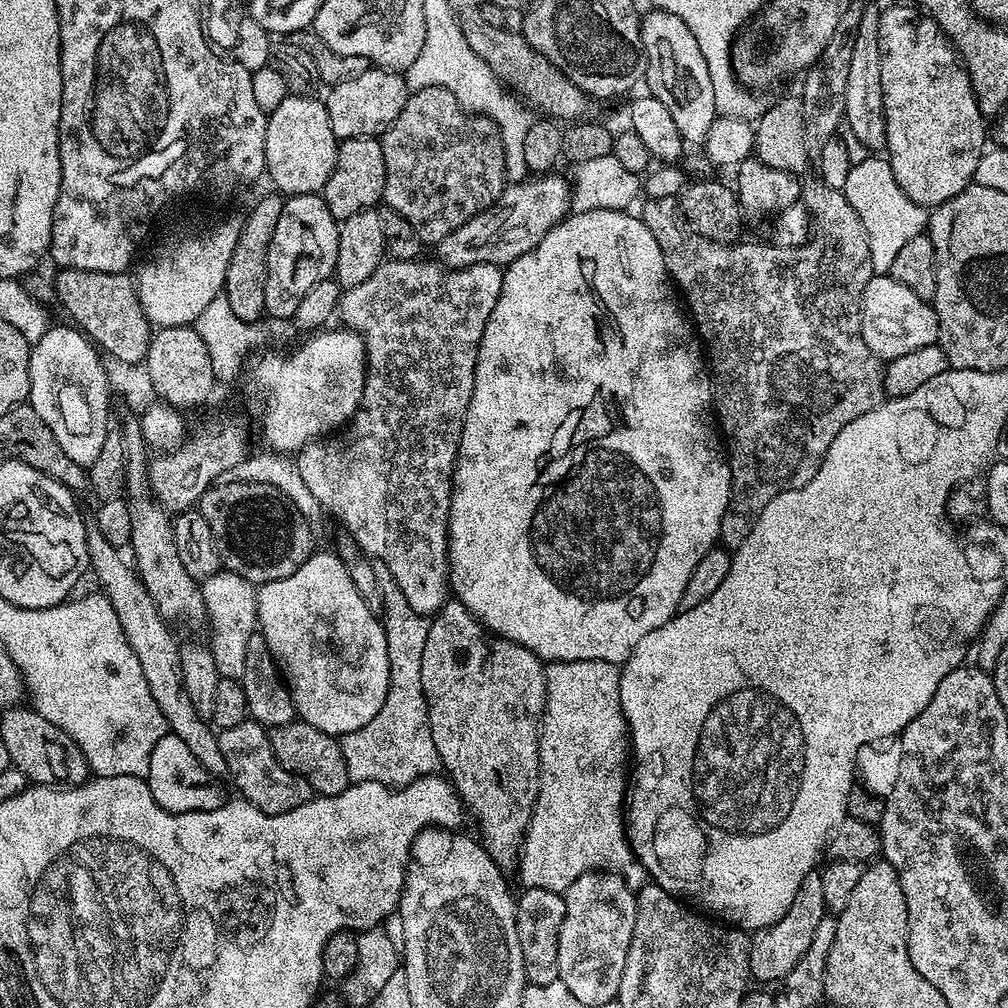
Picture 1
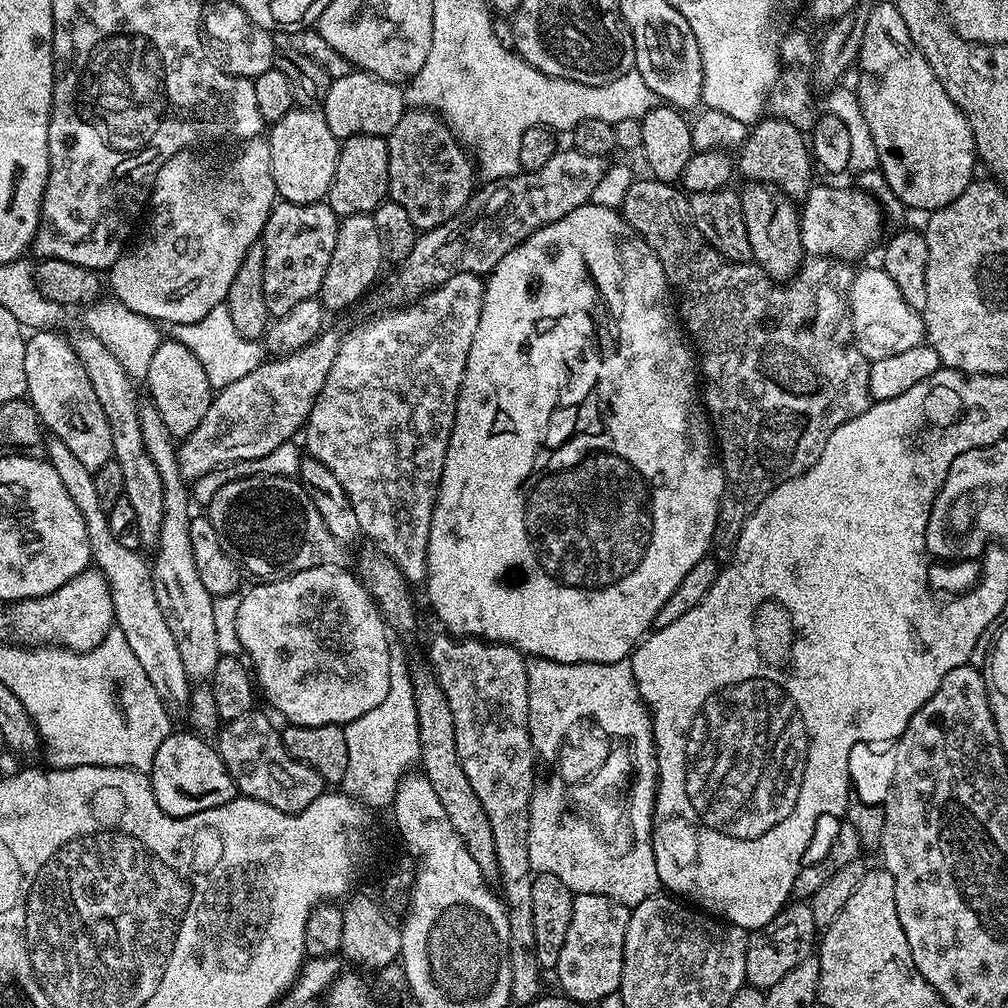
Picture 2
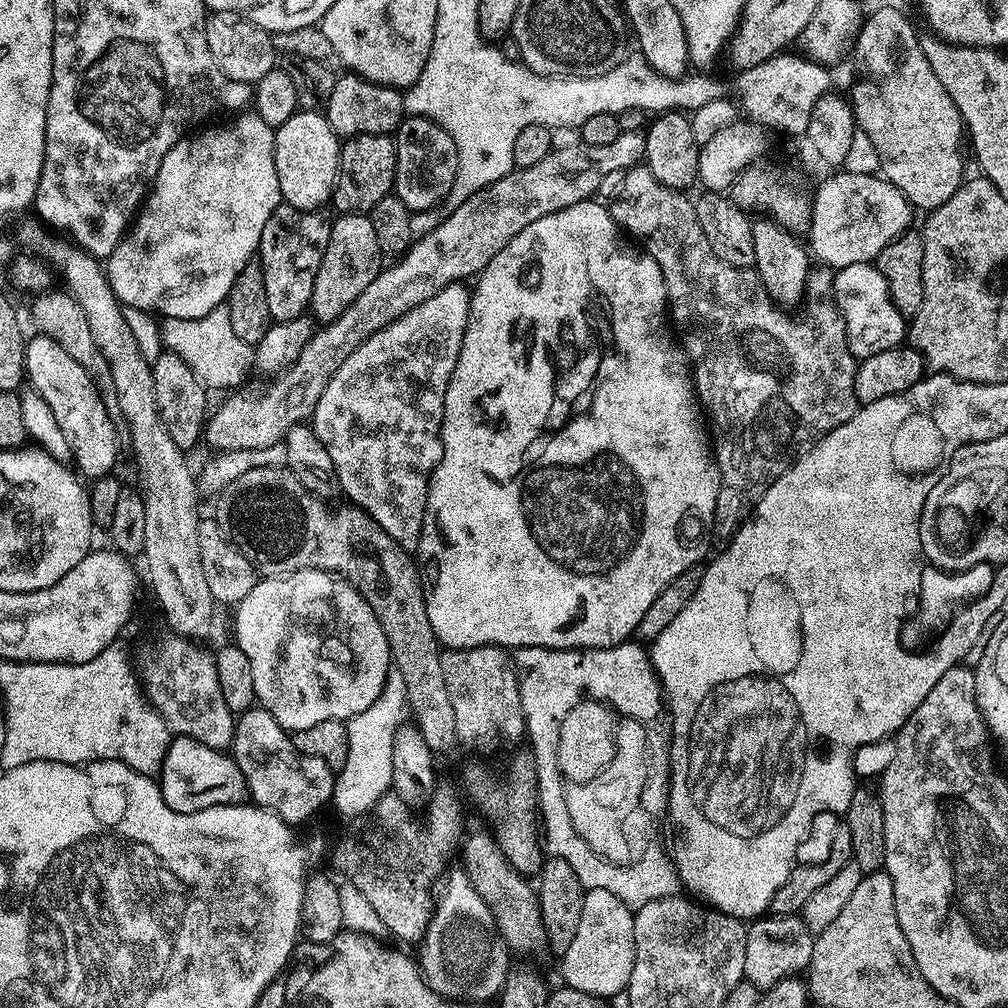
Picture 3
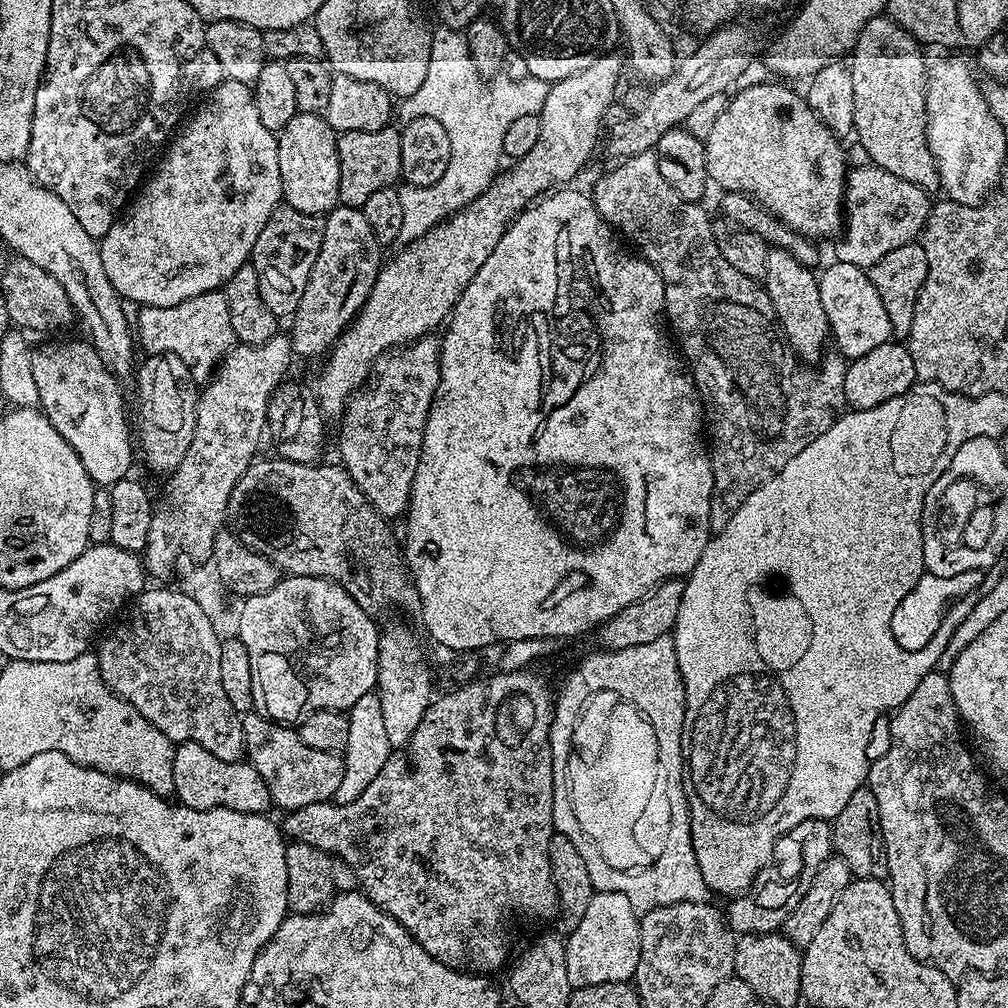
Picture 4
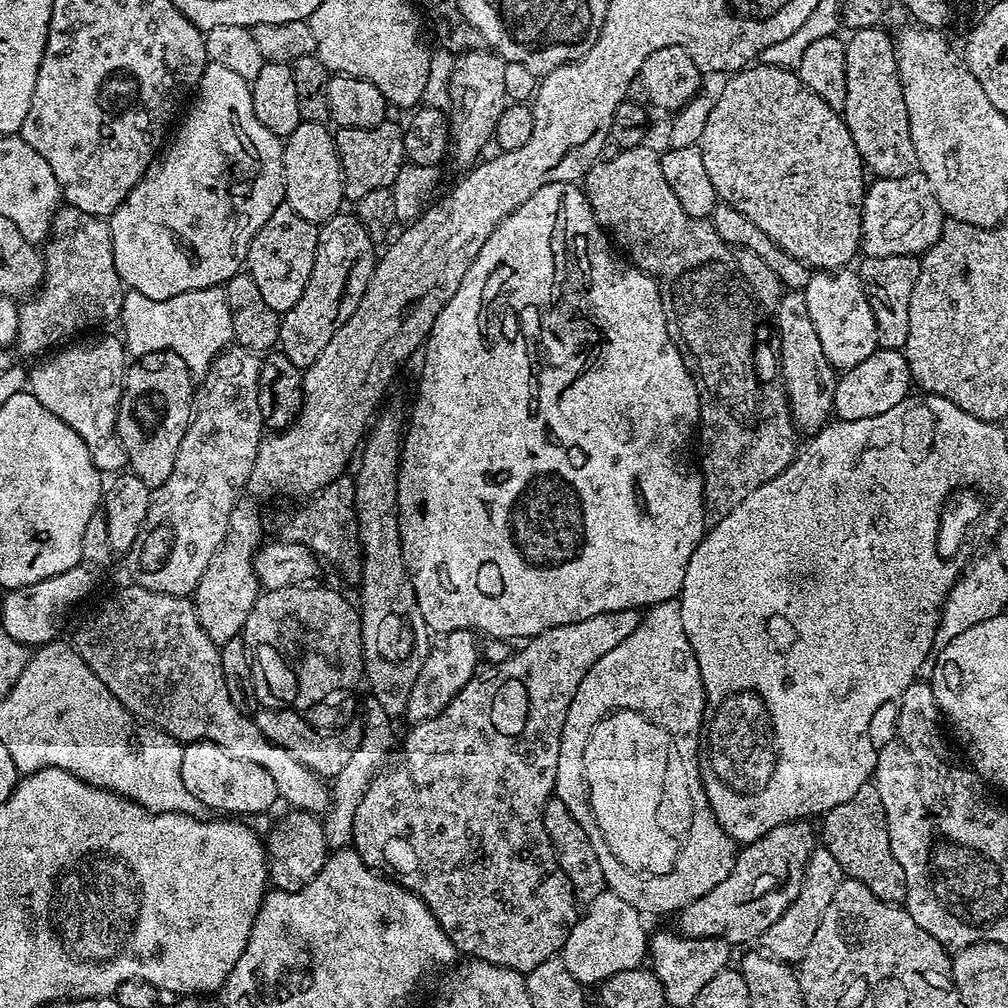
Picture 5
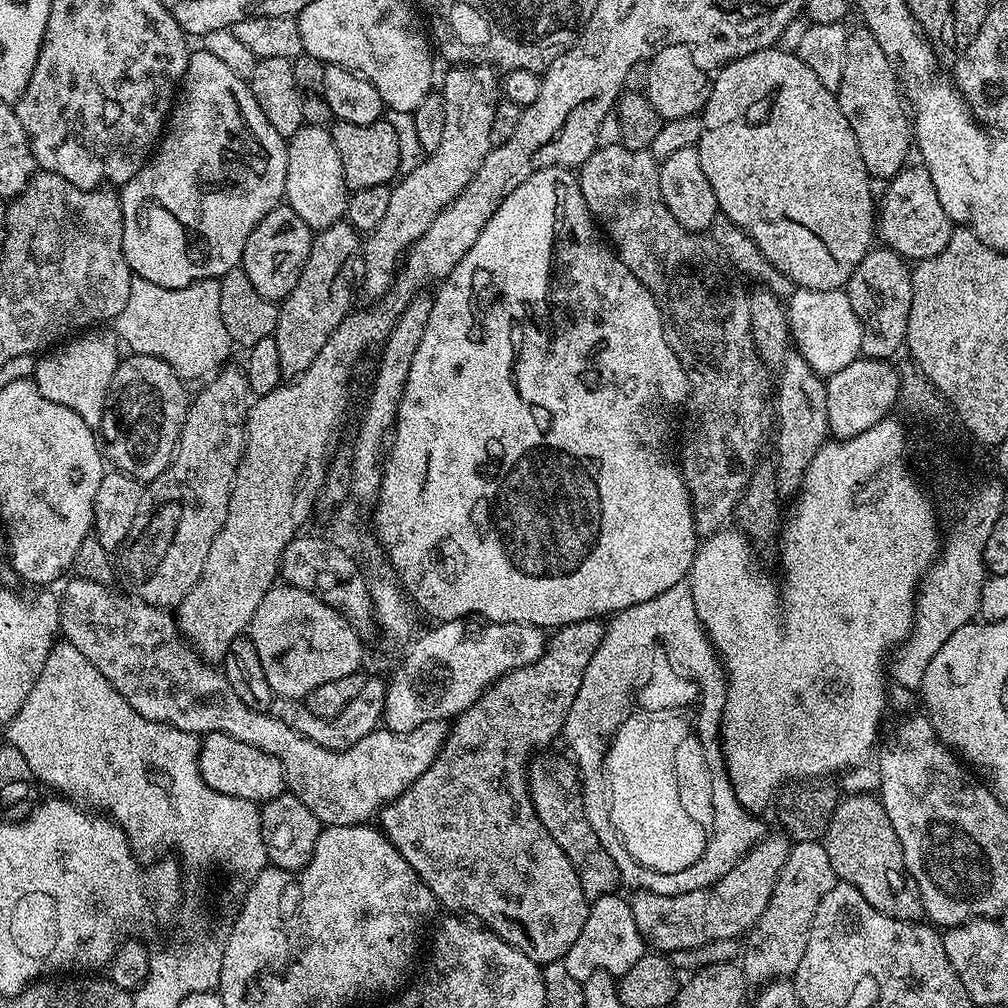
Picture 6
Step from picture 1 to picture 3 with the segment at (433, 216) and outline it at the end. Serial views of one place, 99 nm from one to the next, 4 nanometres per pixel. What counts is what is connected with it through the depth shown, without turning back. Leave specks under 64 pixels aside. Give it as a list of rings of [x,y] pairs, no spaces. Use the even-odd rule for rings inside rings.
[[[405,115],[397,126],[396,141],[396,183],[394,194],[413,213],[426,212],[437,207],[439,200],[447,197],[458,170],[458,154],[450,134],[442,130],[433,120],[424,116]]]

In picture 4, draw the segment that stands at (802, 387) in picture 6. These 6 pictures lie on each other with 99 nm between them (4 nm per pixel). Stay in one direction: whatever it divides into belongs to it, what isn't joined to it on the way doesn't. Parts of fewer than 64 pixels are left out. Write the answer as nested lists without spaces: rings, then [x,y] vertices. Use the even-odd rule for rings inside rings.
[[[773,248],[766,258],[766,274],[762,283],[774,306],[776,323],[797,360],[801,365],[819,365],[825,355],[824,343],[829,343],[830,333],[826,310],[822,310],[817,273],[790,254],[786,254],[786,250]]]

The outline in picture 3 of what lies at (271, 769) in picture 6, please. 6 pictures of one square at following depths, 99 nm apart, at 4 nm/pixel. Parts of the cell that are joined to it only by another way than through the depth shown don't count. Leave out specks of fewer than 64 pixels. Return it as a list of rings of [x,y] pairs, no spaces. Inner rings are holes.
[[[181,736],[169,739],[168,749],[160,767],[158,787],[176,808],[197,808],[211,804],[225,804],[242,808],[253,803],[252,783],[246,770],[231,755],[219,756],[198,742]]]

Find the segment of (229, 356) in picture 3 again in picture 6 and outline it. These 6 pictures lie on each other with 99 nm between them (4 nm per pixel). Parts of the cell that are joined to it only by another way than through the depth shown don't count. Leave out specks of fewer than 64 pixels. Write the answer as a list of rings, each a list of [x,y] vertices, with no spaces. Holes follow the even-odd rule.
[[[133,279],[126,306],[114,319],[114,326],[115,335],[122,341],[123,347],[124,344],[128,347],[129,353],[162,358],[185,382],[203,381],[209,374],[215,373],[227,361],[224,359],[234,351],[230,334],[226,334],[226,322],[222,322],[219,279],[202,279],[185,288],[166,288],[162,284]]]

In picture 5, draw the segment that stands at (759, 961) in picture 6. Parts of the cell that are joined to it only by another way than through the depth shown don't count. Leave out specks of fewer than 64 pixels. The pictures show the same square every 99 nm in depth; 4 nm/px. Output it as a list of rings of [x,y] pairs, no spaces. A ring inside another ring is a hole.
[[[823,846],[813,847],[808,856],[808,864],[804,868],[804,880],[800,884],[794,902],[790,902],[782,918],[778,918],[778,922],[774,922],[770,930],[760,935],[759,947],[775,960],[799,962],[806,954],[806,946],[810,946],[810,938],[814,938],[814,930],[818,930],[818,922],[822,922],[826,906],[830,906],[830,898],[834,898],[834,890],[845,879],[838,862],[834,862],[834,854],[830,854],[830,850],[826,850]]]

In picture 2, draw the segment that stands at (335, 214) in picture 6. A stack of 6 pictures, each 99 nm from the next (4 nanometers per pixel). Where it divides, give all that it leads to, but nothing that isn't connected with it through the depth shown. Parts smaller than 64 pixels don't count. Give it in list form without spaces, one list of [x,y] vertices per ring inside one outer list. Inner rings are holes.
[[[308,106],[293,107],[271,125],[266,139],[270,145],[270,162],[277,197],[289,204],[319,204],[330,190],[334,166],[338,166],[341,141],[330,134],[323,115]]]

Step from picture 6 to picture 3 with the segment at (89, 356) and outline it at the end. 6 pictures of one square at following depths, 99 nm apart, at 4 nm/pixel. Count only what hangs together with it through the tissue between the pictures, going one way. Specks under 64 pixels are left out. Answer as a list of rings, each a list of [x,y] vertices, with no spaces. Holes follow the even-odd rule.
[[[39,334],[33,335],[24,345],[24,371],[31,387],[54,410],[54,419],[72,451],[75,467],[85,477],[99,478],[109,475],[116,464],[120,444],[116,441],[117,421],[110,418],[90,374],[84,371],[58,342]]]

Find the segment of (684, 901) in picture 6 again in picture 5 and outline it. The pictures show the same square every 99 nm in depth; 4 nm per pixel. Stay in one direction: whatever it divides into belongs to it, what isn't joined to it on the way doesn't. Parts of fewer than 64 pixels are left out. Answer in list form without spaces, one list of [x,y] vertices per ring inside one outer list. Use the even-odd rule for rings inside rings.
[[[804,818],[787,820],[753,844],[743,845],[727,878],[675,913],[675,927],[680,935],[718,938],[729,946],[759,941],[760,935],[770,930],[770,926],[782,918],[790,902],[794,902],[804,880],[804,868],[814,847],[814,828],[808,824],[811,823]]]

